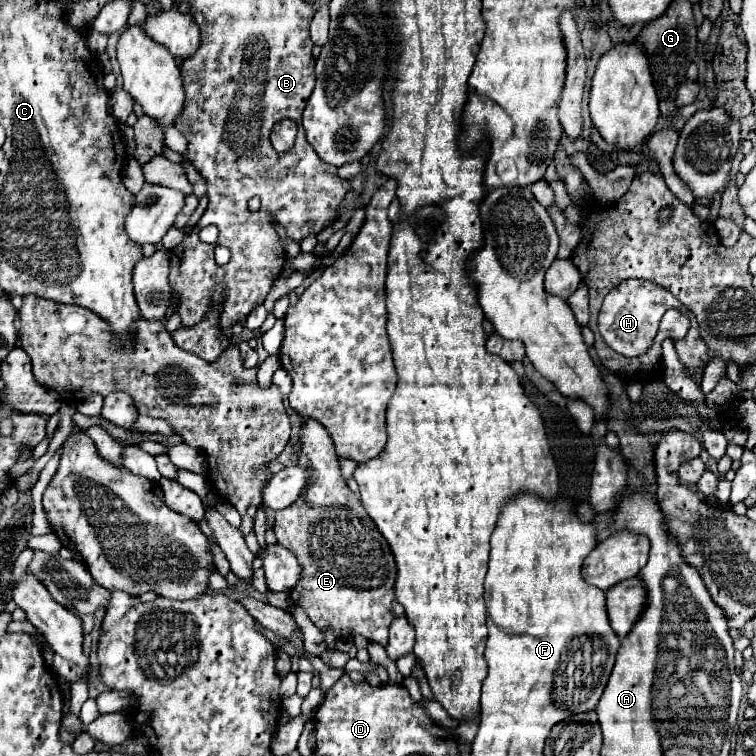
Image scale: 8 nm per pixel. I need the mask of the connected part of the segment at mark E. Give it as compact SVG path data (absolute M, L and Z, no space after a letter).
M306 419L302 425L302 457L312 473L306 497L276 511L272 525L278 543L288 547L302 565L296 603L320 629L330 625L336 637L364 635L368 641L386 645L392 619L404 613L394 597L396 561L392 549L376 527L372 531L374 521L342 479L332 437L318 421Z

